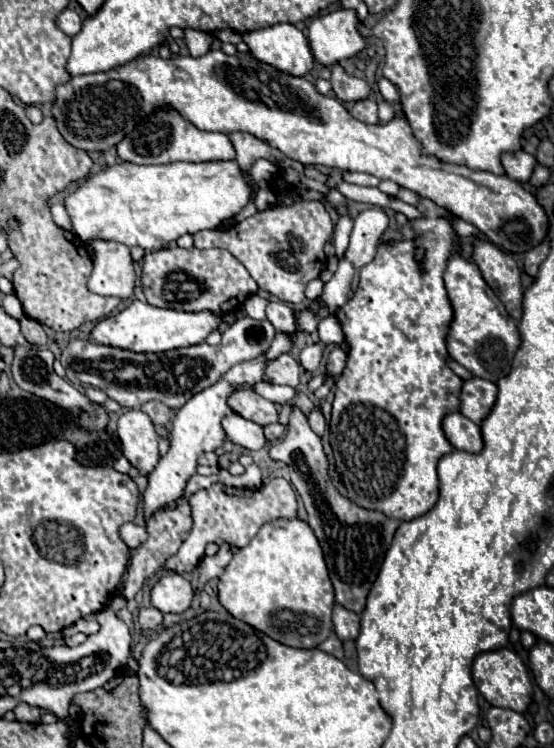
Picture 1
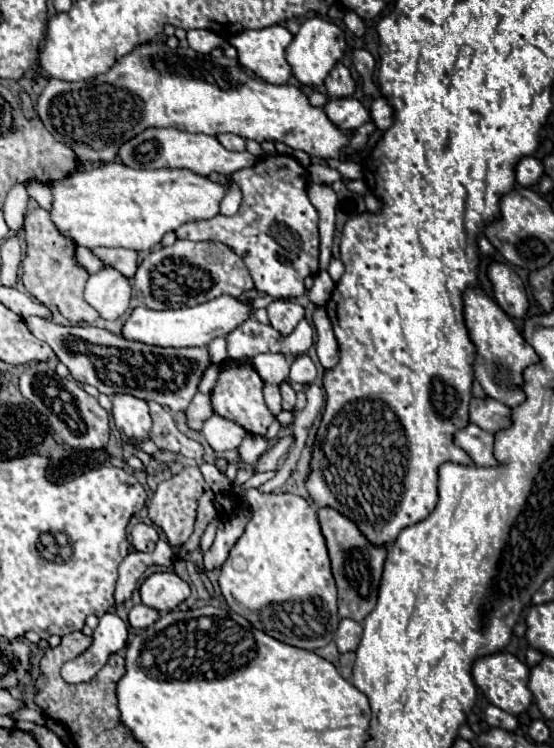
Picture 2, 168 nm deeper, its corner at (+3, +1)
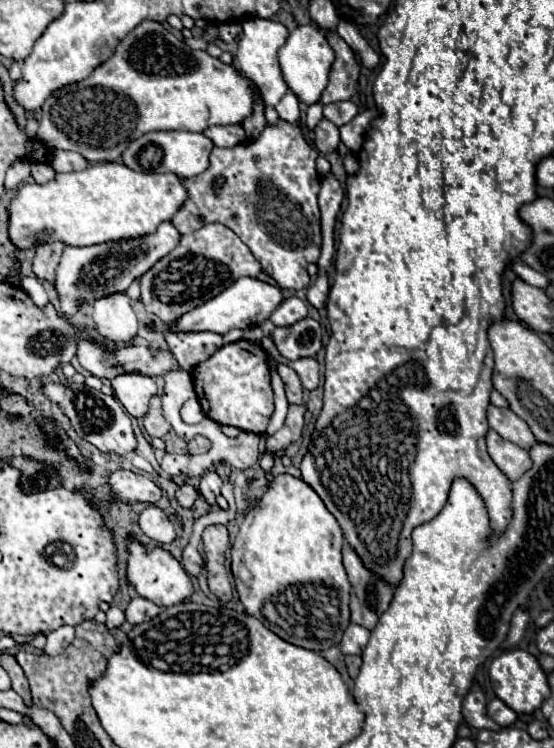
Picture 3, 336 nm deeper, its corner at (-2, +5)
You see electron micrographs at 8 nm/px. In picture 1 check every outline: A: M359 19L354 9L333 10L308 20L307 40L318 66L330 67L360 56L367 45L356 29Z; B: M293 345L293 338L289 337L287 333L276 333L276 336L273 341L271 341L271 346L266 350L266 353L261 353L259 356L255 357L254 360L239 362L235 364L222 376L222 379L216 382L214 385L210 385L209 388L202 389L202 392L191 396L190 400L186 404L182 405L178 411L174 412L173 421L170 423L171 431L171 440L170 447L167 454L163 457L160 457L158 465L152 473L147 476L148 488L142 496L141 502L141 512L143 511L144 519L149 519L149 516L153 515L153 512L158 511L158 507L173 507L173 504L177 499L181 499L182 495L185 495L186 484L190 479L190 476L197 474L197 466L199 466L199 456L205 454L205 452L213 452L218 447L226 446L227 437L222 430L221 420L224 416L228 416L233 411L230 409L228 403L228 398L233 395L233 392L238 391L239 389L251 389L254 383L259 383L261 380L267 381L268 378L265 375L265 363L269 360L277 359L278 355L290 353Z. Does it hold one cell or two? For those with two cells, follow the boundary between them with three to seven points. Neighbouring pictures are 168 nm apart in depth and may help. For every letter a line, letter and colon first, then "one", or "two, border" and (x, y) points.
A: one
B: one

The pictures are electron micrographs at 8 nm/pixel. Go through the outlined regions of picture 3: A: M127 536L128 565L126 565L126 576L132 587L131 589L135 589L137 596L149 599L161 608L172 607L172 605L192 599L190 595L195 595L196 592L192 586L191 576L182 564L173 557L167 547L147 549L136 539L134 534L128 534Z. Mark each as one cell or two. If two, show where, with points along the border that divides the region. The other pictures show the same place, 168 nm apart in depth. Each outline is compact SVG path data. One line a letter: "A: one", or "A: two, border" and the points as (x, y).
A: one

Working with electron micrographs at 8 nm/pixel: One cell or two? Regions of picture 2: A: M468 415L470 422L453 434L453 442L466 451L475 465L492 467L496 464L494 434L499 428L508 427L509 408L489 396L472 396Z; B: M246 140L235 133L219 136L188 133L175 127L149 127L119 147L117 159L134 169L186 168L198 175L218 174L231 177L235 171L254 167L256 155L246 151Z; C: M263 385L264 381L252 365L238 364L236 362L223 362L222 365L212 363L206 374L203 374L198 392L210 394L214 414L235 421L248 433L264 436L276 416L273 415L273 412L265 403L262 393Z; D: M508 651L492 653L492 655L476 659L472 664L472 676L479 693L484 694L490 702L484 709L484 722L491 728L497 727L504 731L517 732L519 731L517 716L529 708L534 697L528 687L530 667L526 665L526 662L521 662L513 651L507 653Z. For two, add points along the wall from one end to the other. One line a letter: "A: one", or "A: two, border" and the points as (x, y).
A: two, border (469, 422), (474, 422), (493, 434)
B: two, border (217, 136), (216, 138), (227, 149), (234, 151), (245, 150)
C: two, border (221, 365), (220, 373), (210, 394)
D: two, border (490, 704), (492, 703), (516, 716)

